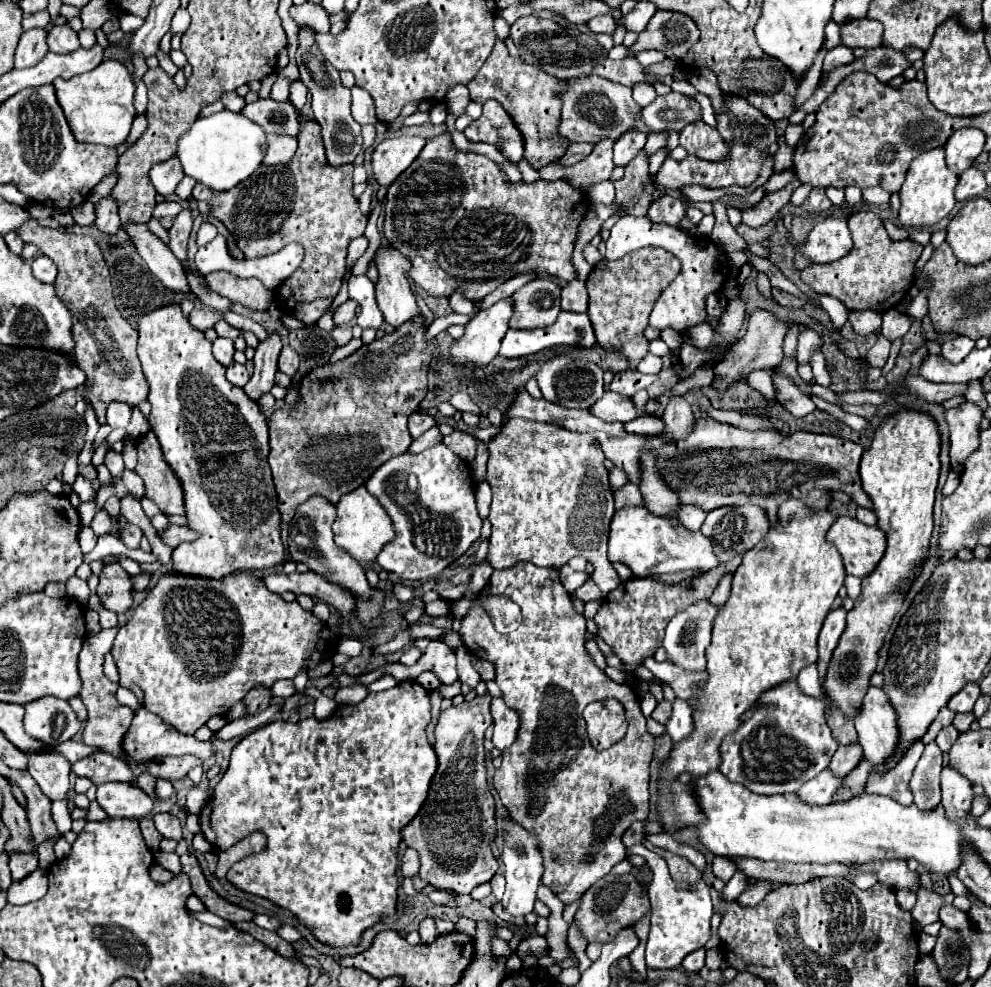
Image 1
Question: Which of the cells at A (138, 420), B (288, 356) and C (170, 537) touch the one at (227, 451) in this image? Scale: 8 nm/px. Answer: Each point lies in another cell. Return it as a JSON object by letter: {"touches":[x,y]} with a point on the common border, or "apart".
{"A":{"touches":[148,424]},"B":"apart","C":{"touches":[187,540]}}

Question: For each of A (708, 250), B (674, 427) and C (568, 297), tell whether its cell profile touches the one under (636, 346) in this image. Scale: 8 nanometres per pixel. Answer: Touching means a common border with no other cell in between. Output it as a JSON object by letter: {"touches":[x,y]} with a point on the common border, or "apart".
{"A":{"touches":[667,284]},"B":"apart","C":{"touches":[588,295]}}

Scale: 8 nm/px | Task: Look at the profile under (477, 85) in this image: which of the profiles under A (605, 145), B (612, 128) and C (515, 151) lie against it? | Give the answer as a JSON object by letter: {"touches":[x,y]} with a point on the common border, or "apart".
{"A":{"touches":[546,164]},"B":{"touches":[560,114]},"C":{"touches":[512,118]}}

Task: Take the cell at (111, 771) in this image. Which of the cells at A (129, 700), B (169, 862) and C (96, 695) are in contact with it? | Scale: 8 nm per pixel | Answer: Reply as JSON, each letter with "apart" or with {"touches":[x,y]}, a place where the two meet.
{"A":"apart","B":"apart","C":{"touches":[114,755]}}

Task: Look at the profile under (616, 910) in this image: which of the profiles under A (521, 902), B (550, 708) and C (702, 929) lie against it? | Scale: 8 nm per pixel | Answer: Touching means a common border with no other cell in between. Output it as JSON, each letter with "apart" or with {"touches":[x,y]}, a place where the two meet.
{"A":"apart","B":{"touches":[593,884]},"C":{"touches":[648,898]}}

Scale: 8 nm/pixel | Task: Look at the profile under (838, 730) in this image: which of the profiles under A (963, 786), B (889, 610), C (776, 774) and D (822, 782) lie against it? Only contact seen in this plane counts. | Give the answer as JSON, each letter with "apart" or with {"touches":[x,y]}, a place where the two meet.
{"A":"apart","B":{"touches":[840,712]},"C":{"touches":[829,726]},"D":"apart"}

